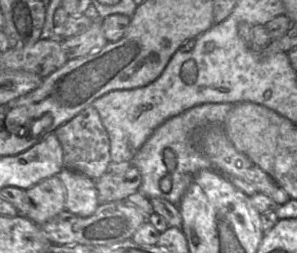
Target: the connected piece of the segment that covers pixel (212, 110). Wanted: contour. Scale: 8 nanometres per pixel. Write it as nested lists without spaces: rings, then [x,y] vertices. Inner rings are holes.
[[[232,103],[197,105],[177,116],[169,118],[158,126],[131,160],[131,165],[136,167],[141,175],[141,184],[137,192],[149,200],[151,198],[162,198],[178,206],[196,173],[202,169],[214,169],[209,159],[193,146],[192,134],[194,130],[198,126],[207,123],[221,123],[224,125],[226,116],[234,105]],[[165,149],[172,150],[175,155],[176,166],[173,172],[168,170],[163,161],[163,151]],[[164,177],[170,177],[172,181],[172,187],[168,192],[163,192],[160,188],[160,180]]]

